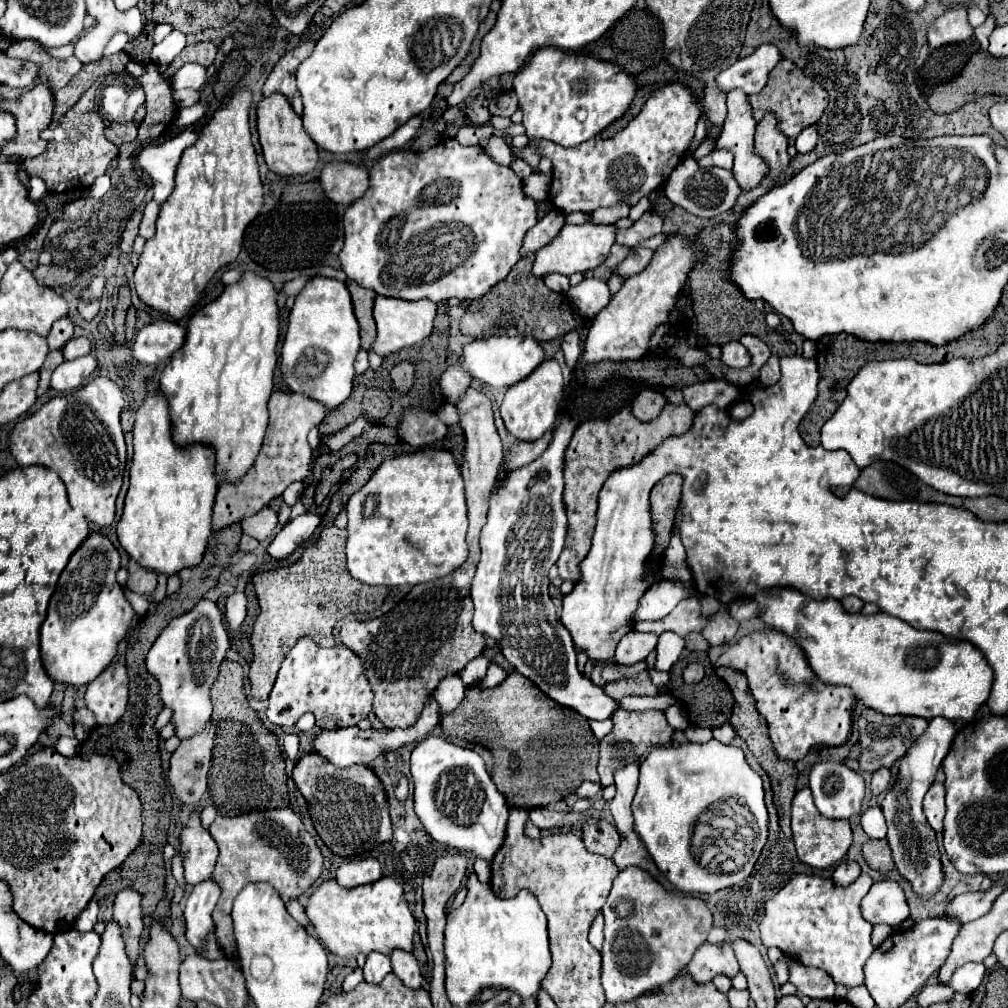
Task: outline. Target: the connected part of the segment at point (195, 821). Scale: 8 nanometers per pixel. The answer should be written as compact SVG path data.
M192 812L188 824L178 836L178 854L184 858L184 876L188 884L204 882L212 876L218 858L218 846L200 822L200 812Z

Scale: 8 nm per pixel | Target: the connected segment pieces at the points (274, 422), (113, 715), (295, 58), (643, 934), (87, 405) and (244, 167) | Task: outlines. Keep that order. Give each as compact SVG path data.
M274 392L268 402L268 412L270 412L270 422L254 466L240 480L222 482L218 486L214 514L212 514L212 532L218 532L234 522L254 516L258 510L268 506L276 496L280 496L292 482L304 480L306 474L310 472L312 448L306 436L312 426L324 420L326 408L302 394Z
M112 662L86 686L86 706L94 712L98 724L114 724L128 704L126 666Z
M306 40L302 42L298 48L288 50L278 64L274 66L274 70L270 72L266 84L264 84L264 96L272 96L276 92L284 94L288 98L288 102L294 106L294 112L298 116L302 116L302 102L300 102L300 94L296 88L296 80L294 80L294 72L298 68L298 64L308 58L308 54L314 50L314 40Z
M628 866L618 872L610 896L602 908L604 912L604 946L602 946L602 986L606 992L606 1002L630 1002L638 998L644 990L652 990L660 984L666 984L676 976L688 960L692 960L698 946L706 942L708 930L712 928L712 914L706 908L702 898L680 896L666 890L650 872Z
M94 378L86 386L58 394L50 398L38 412L30 414L28 418L20 420L8 434L8 448L10 454L16 458L20 466L30 464L42 464L50 470L54 470L68 490L68 500L74 510L82 512L86 520L98 524L98 526L110 526L116 514L116 496L122 486L124 468L126 468L126 446L124 446L124 434L120 426L120 414L124 410L124 394L118 388L116 382L110 378Z
M244 86L212 114L196 144L184 150L176 168L174 192L156 222L156 236L140 254L134 274L140 300L176 320L188 316L214 272L236 260L246 228L262 212L264 186L252 144L250 108L252 92Z

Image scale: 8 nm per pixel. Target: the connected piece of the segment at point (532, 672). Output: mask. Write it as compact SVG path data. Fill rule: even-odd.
M570 380L562 390L554 434L544 454L528 466L504 474L494 484L488 522L480 534L482 556L470 590L476 608L472 626L478 632L496 638L504 658L520 674L530 678L546 696L590 720L604 720L620 708L620 702L610 698L578 670L572 636L556 618L556 610L548 594L548 570L554 566L564 548L568 528L562 500L562 468L564 452L576 430L576 422L564 412L564 406L576 384L576 380Z

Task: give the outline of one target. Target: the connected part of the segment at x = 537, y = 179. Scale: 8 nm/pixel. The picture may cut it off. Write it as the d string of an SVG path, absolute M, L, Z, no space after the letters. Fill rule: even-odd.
M534 172L524 180L524 194L536 202L548 200L548 188L550 188L550 176L542 172Z

